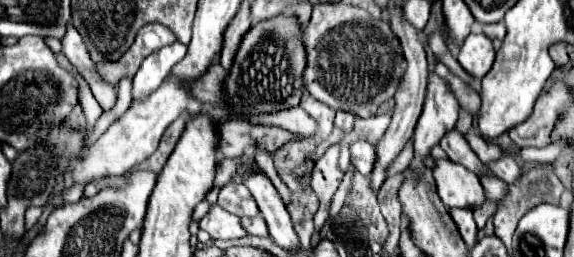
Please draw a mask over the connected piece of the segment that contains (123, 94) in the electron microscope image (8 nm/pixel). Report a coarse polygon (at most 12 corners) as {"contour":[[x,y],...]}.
{"contour":[[132,81],[118,85],[116,107],[102,117],[112,123],[132,103]]}

